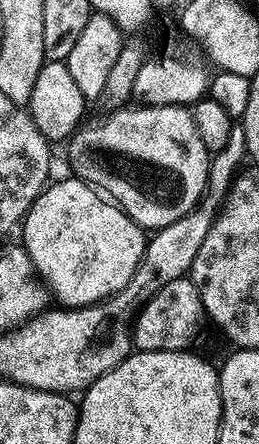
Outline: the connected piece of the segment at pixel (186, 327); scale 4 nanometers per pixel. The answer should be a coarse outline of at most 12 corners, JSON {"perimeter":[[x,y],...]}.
{"perimeter":[[192,277],[159,288],[131,322],[147,352],[187,350],[207,326]]}

